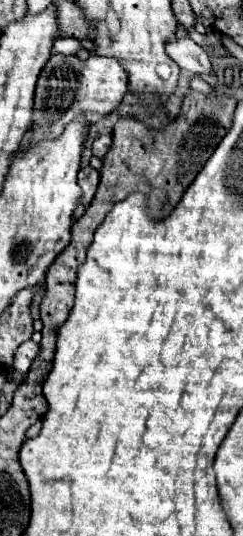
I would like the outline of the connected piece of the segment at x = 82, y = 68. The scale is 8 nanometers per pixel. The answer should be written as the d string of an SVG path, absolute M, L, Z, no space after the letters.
M54 55L42 69L42 75L36 83L36 95L34 95L34 135L30 141L40 139L54 139L62 133L66 123L70 123L76 113L82 115L106 115L114 111L124 93L128 91L128 73L114 57L102 57L102 55L90 55L86 61L80 61L78 57L64 57Z

